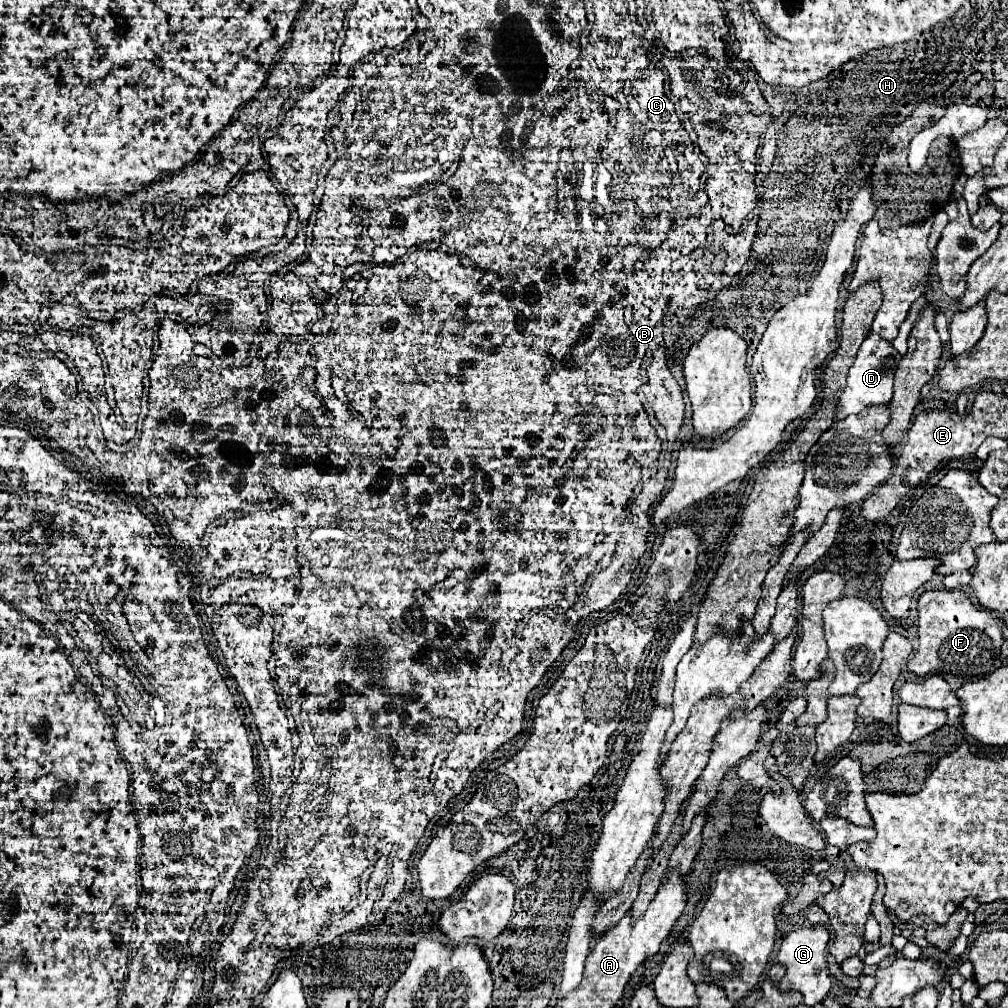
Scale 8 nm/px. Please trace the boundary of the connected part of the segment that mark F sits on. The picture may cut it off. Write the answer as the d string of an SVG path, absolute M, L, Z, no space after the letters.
M925 591L917 601L919 647L909 657L911 673L923 677L929 673L951 673L955 677L981 677L993 671L999 649L1007 639L1007 625L989 611L977 609L963 591Z

